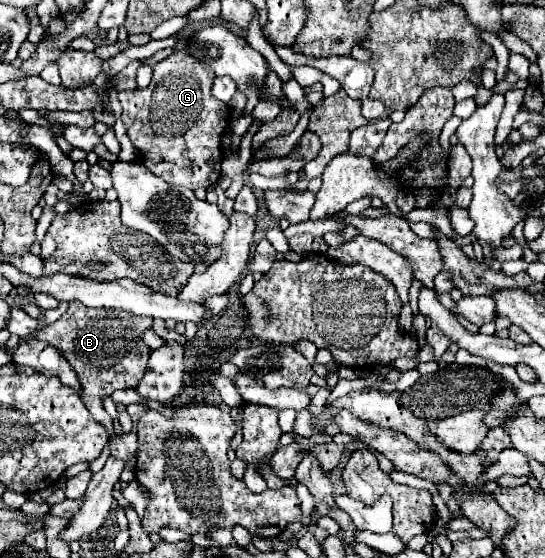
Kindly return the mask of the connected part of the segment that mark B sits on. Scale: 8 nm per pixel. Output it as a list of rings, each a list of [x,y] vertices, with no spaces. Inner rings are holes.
[[[72,301],[68,311],[54,323],[36,331],[36,339],[46,341],[48,345],[60,349],[66,361],[76,371],[76,377],[82,387],[82,401],[92,417],[112,431],[112,417],[106,413],[102,399],[110,397],[116,389],[136,387],[144,377],[150,347],[142,343],[142,331],[152,325],[152,317],[130,315],[120,309],[92,309]]]

